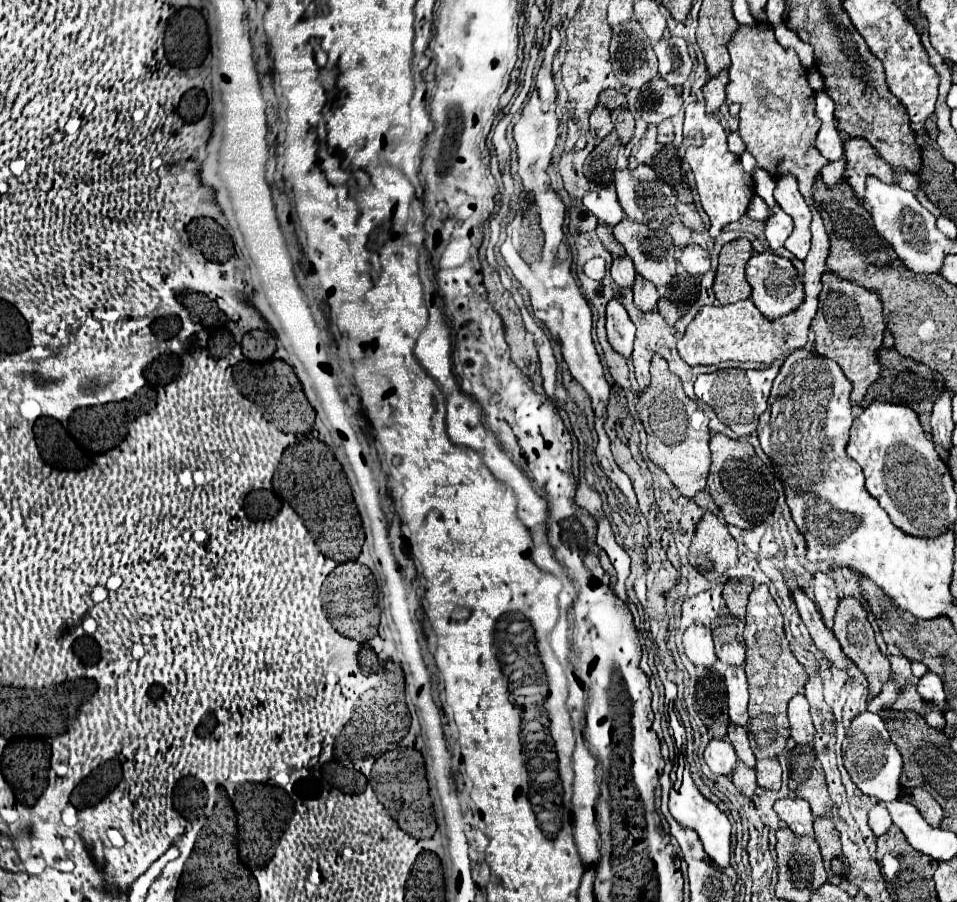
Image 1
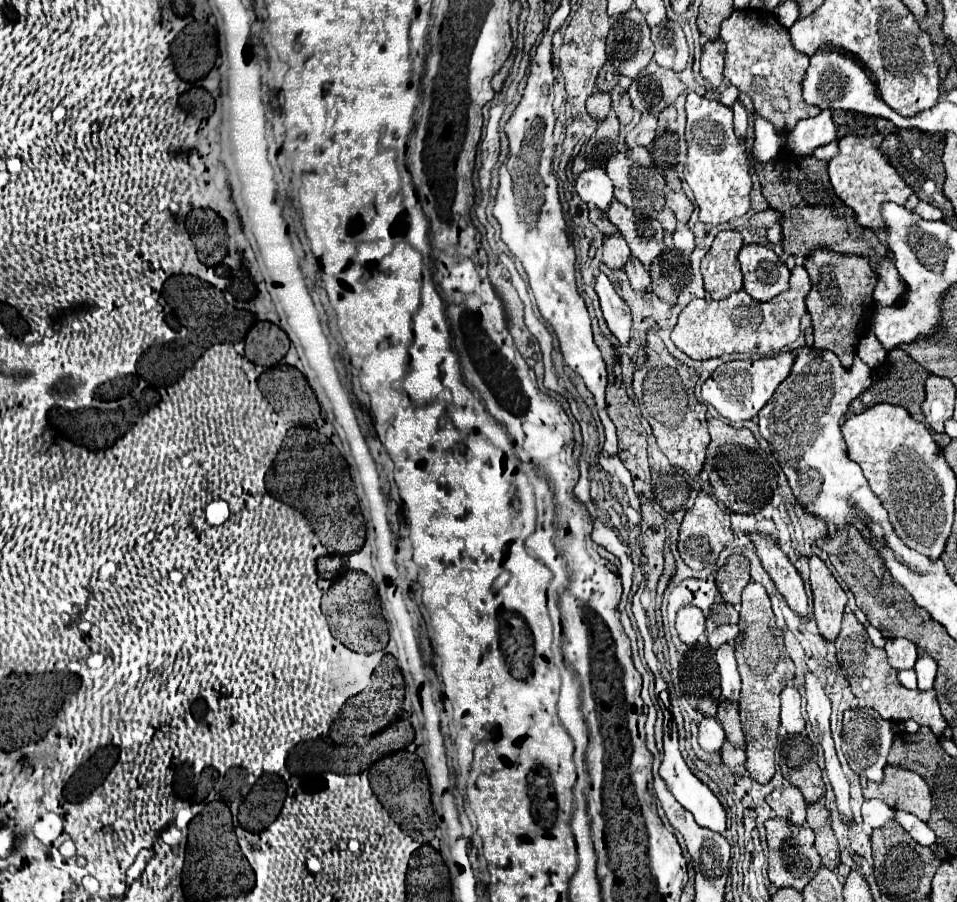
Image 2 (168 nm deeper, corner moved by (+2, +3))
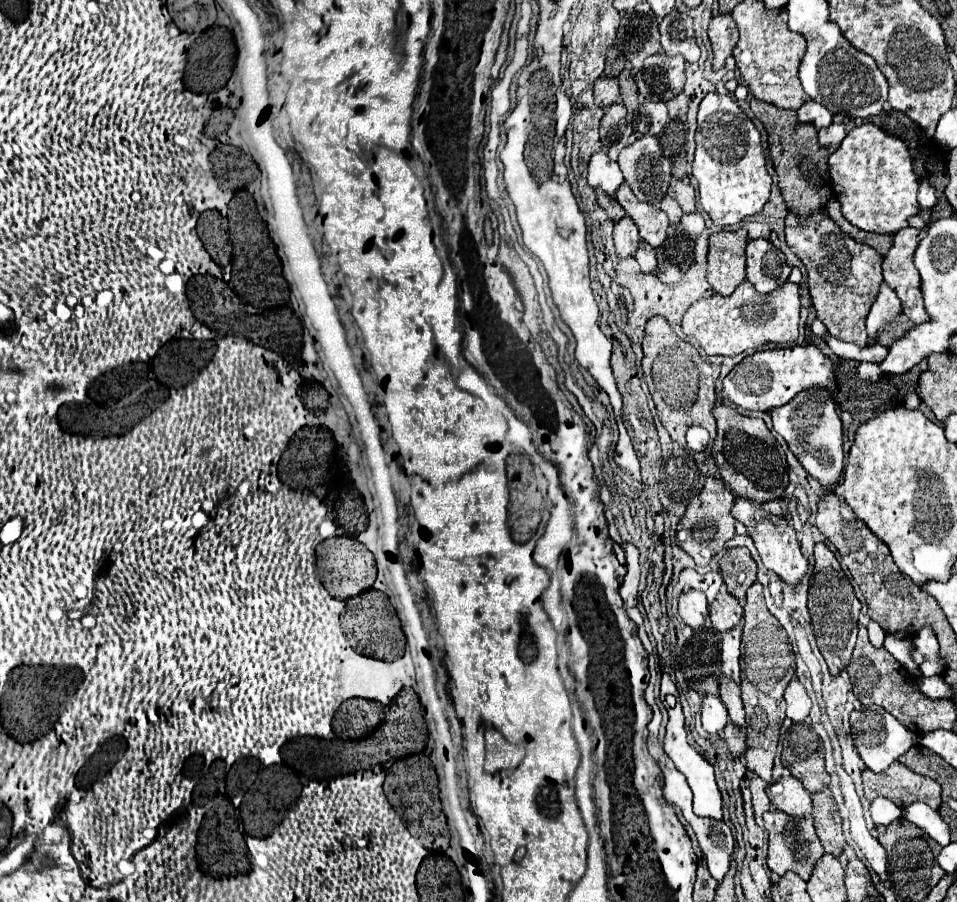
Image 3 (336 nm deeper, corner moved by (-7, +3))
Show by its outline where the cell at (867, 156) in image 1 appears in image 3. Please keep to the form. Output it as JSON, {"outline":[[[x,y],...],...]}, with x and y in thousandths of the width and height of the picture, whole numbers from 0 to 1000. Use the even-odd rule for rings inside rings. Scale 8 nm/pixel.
{"outline":[[[912,137],[896,140],[883,151],[879,162],[866,173],[866,191],[868,191],[870,213],[881,231],[881,239],[900,255],[914,259],[935,259],[948,253],[950,239],[954,239],[960,233],[960,224],[958,224],[960,200],[954,193],[954,182],[948,162],[939,153],[925,149],[921,142]]]}

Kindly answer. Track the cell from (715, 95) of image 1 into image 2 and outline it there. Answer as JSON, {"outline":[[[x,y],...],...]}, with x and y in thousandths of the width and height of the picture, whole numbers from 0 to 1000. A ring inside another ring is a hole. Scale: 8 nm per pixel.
{"outline":[[[748,42],[748,44],[740,44],[734,53],[734,73],[731,73],[731,82],[746,95],[750,98],[754,91],[754,80],[757,80],[757,53],[759,49]]]}

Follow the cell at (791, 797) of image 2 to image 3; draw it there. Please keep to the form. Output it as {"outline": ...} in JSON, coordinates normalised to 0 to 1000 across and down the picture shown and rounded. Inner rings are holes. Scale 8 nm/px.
{"outline":[[[818,860],[816,865],[804,869],[801,871],[801,882],[812,898],[816,898],[824,905],[841,907],[841,905],[847,902],[847,896],[850,896],[847,880],[829,860]]]}

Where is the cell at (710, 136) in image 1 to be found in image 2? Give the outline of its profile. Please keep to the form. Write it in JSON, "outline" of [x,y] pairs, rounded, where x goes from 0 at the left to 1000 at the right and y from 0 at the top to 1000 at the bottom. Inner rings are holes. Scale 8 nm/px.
{"outline":[[[719,104],[717,111],[717,157],[719,175],[715,197],[723,208],[725,224],[729,228],[729,242],[736,248],[757,248],[765,242],[777,239],[784,233],[784,208],[786,200],[780,182],[780,157],[767,149],[765,120],[752,115],[746,109]]]}

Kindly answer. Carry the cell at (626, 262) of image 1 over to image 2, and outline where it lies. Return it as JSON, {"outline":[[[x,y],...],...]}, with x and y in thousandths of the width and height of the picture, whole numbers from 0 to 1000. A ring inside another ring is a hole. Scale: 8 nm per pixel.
{"outline":[[[648,257],[631,264],[631,293],[644,299],[644,297],[652,297],[656,286],[658,286],[658,275]]]}

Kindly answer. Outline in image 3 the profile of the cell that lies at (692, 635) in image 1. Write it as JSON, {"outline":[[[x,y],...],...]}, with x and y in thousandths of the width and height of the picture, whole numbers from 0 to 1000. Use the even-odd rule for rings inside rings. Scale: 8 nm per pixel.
{"outline":[[[730,654],[714,656],[710,663],[710,683],[718,694],[724,698],[732,698],[737,692],[737,685],[741,683],[741,670]]]}

